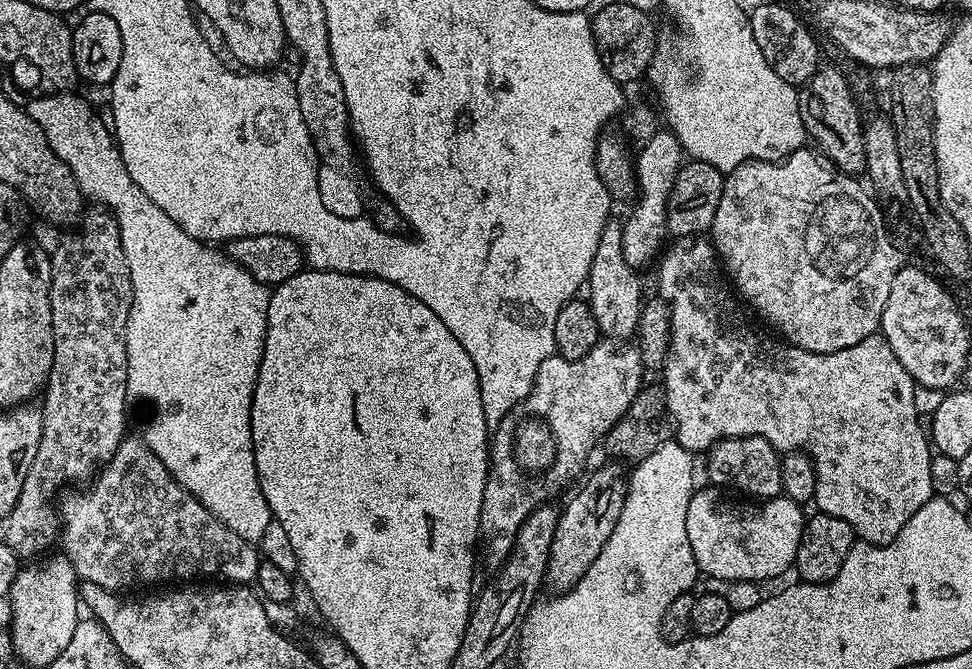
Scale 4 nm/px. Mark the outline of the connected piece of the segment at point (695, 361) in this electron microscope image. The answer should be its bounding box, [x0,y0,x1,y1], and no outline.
[656,235,934,544]

